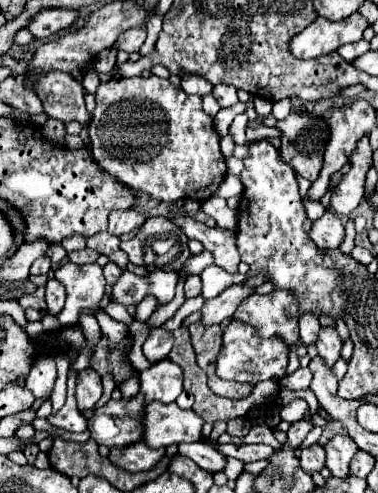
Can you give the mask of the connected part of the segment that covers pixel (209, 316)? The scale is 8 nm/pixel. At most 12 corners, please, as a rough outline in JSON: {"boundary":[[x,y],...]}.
{"boundary":[[227,287],[203,305],[203,323],[215,325],[233,317],[237,305],[255,287]]}

